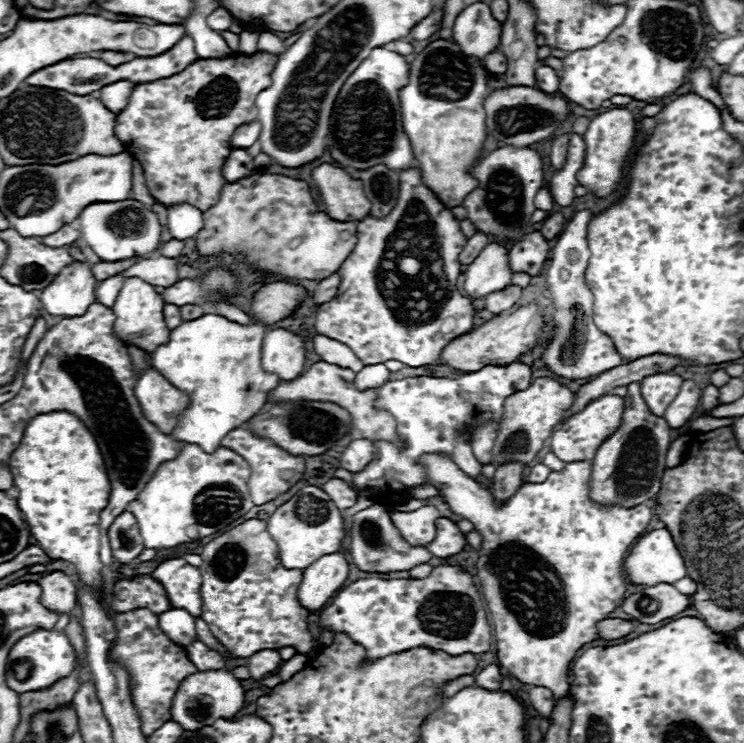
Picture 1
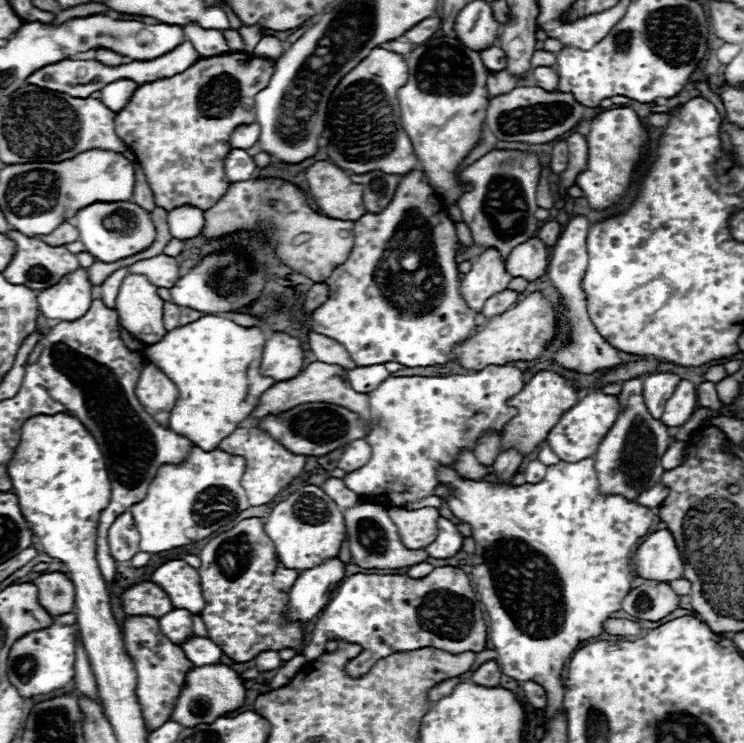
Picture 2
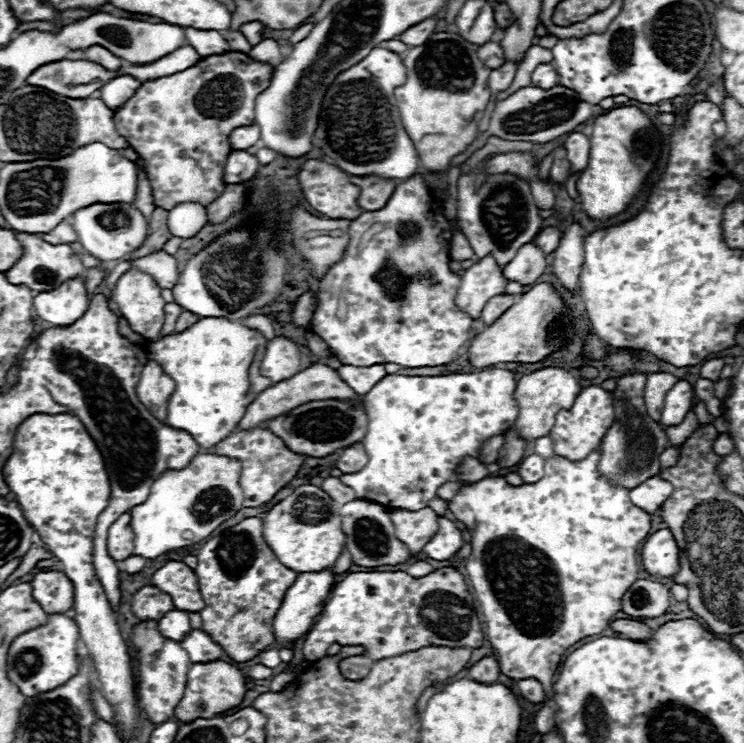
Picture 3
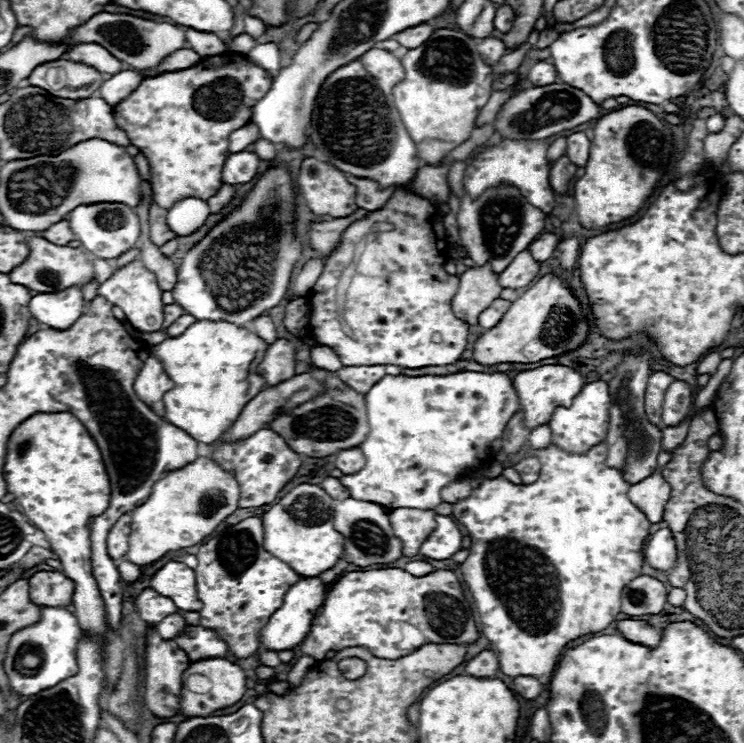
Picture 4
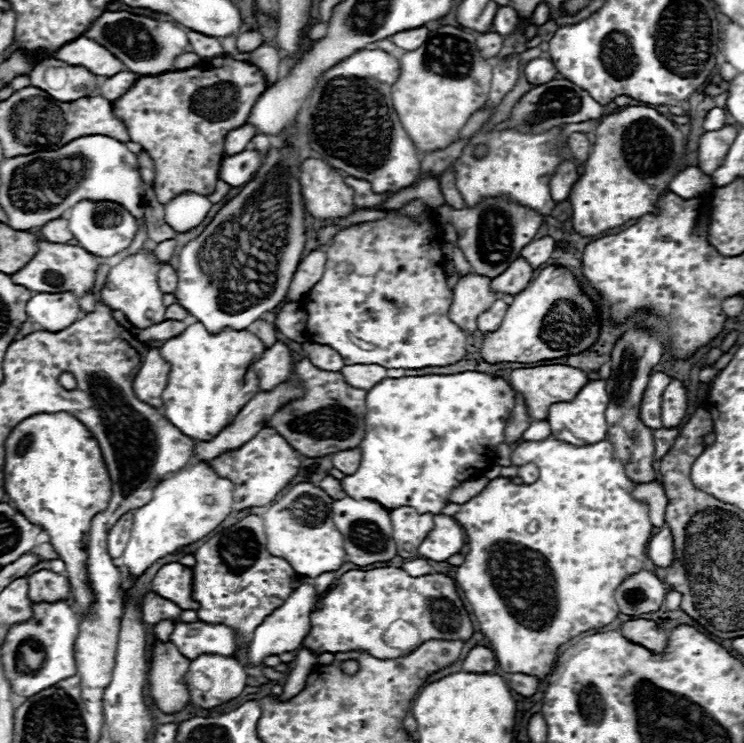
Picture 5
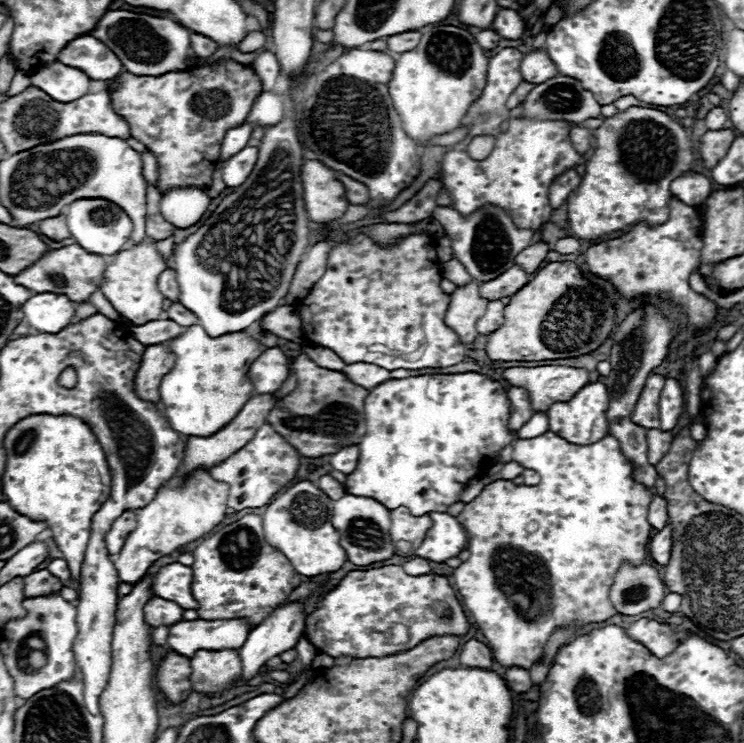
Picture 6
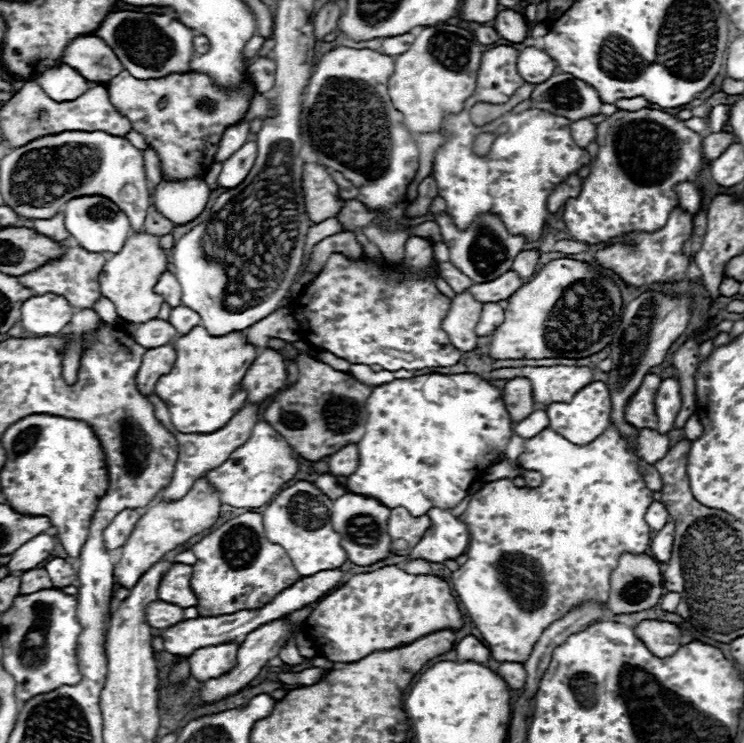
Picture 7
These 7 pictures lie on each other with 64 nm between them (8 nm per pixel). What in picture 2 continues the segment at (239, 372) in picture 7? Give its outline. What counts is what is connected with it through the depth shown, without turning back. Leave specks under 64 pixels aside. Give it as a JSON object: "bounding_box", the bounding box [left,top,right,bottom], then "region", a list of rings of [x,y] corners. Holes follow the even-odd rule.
{"bounding_box":[144,316,268,452],"region":[[[202,316],[200,320],[196,320],[188,326],[180,326],[172,332],[166,332],[166,336],[160,342],[148,346],[144,352],[148,362],[156,364],[178,388],[178,398],[172,408],[168,426],[172,430],[176,430],[178,434],[188,436],[204,452],[216,450],[218,444],[228,434],[232,434],[232,430],[236,430],[242,420],[248,418],[248,414],[254,410],[260,394],[268,388],[268,386],[262,386],[256,394],[248,394],[250,382],[248,382],[246,370],[254,358],[256,358],[256,364],[262,360],[264,344],[266,344],[266,336],[260,328],[244,328],[222,316]]]}

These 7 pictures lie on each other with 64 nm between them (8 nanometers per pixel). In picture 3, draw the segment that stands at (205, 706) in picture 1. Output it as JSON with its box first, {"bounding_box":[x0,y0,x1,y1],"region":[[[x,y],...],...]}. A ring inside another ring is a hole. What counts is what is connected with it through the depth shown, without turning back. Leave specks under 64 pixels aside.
{"bounding_box":[174,660,246,722],"region":[[[212,660],[212,662],[194,664],[188,670],[188,680],[200,680],[202,690],[200,692],[184,690],[184,696],[182,696],[180,704],[176,706],[176,714],[174,714],[180,722],[192,722],[196,718],[214,718],[216,714],[238,706],[244,700],[244,694],[246,694],[246,678],[244,678],[244,674],[236,666],[232,666],[232,664],[224,662],[224,660]]]}

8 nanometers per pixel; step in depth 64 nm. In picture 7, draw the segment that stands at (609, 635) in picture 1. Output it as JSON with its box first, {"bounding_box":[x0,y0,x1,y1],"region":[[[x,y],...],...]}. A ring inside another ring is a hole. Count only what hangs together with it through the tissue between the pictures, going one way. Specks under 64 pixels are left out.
{"bounding_box":[636,620,680,658],"region":[[[642,620],[636,628],[636,636],[646,644],[646,648],[658,656],[666,658],[678,652],[680,644],[680,628],[672,622],[658,622],[658,620]]]}

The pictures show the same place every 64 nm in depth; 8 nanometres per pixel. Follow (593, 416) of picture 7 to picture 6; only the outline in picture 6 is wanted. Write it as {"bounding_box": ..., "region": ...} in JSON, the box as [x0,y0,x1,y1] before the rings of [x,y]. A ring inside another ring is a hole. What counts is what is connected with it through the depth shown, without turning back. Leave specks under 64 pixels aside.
{"bounding_box":[548,382,608,444],"region":[[[602,382],[586,384],[572,400],[568,402],[556,402],[548,408],[548,420],[550,430],[554,434],[560,434],[564,440],[572,444],[592,444],[606,436],[608,432],[608,388]]]}

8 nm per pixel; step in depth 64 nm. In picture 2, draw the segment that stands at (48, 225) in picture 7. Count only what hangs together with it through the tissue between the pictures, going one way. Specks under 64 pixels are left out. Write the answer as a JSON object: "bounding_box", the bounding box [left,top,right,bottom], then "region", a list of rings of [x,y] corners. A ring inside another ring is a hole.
{"bounding_box":[40,222,78,246],"region":[[[64,222],[64,224],[60,224],[52,234],[42,236],[40,240],[42,240],[42,242],[46,242],[46,244],[50,244],[50,246],[70,244],[70,242],[76,242],[76,240],[78,240],[78,230],[76,230],[72,224]]]}

